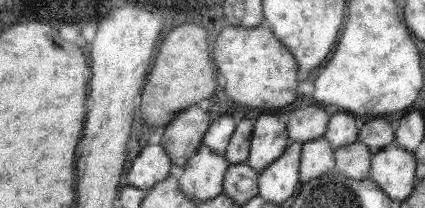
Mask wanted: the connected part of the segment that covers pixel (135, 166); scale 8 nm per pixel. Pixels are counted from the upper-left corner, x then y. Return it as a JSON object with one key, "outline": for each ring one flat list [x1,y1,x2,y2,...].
{"outline":[[146,145,131,162,125,175,125,185,147,192,157,182,164,181,174,171,167,152,160,145]]}

